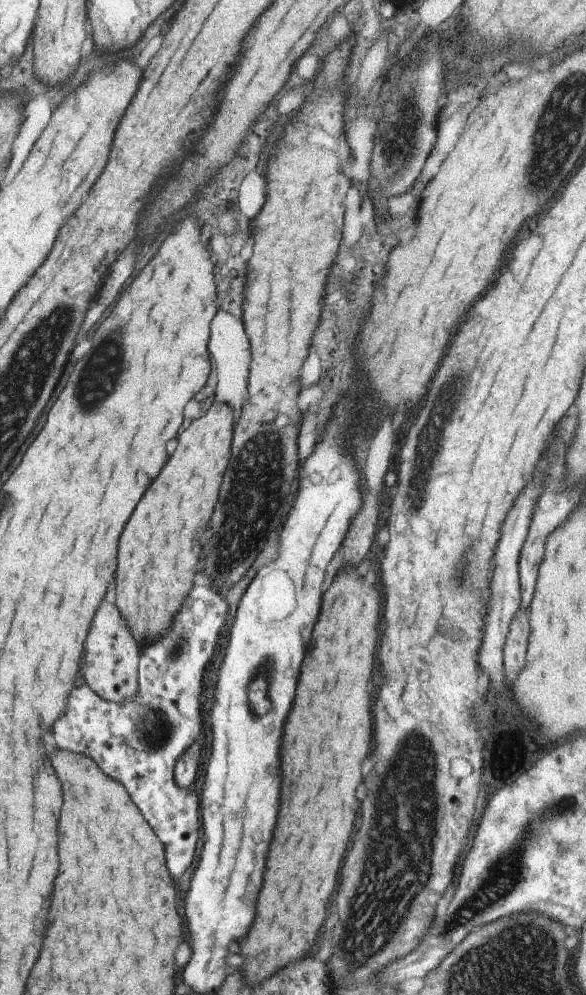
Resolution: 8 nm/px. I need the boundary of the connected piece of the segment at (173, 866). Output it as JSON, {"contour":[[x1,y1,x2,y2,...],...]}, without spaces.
{"contour":[[195,586,191,588,183,608,177,612,171,626,151,643,142,643,138,654,138,689,130,701,118,705,99,698,87,686,73,688,67,700,67,712,55,720,53,724,53,742,57,748,89,756,95,766,123,785,133,804,139,809,155,836,164,848,167,870,171,878,179,878,195,858,195,842,199,830,199,800,197,794,187,787,180,787,174,779,173,769,175,759,187,748,201,730,199,717,199,695,201,694,201,680,205,672,219,632,225,624,227,616,227,602,223,594,216,588,209,586]]}

